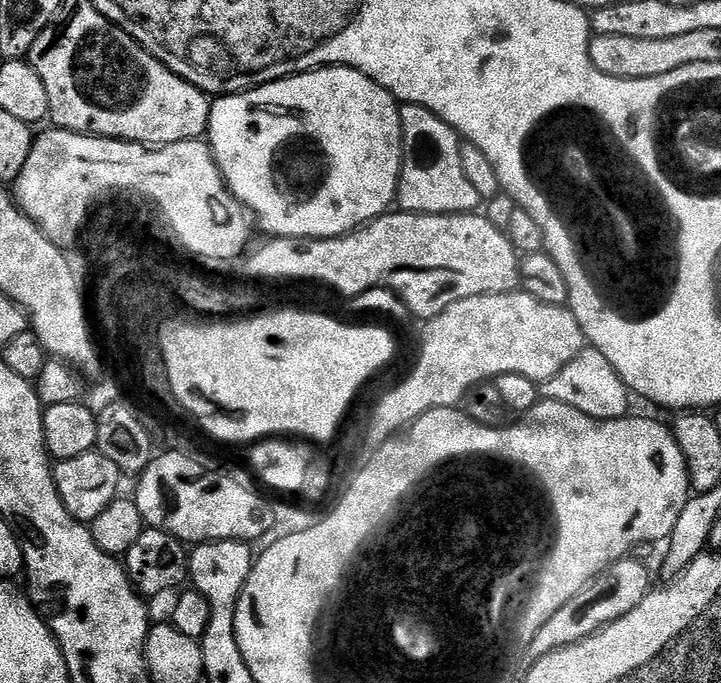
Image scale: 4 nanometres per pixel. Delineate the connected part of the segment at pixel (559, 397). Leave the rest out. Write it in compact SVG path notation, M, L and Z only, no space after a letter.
M585 346L569 364L558 370L558 374L554 374L554 378L543 381L539 389L543 399L574 406L574 410L595 420L622 420L629 415L630 389L624 385L618 370L606 362L606 354L591 346Z

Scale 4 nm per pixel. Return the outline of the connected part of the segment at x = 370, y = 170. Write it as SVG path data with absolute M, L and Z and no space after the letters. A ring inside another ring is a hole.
M325 66L310 72L300 72L297 76L288 76L284 80L262 84L259 88L250 88L246 92L235 92L233 96L213 99L211 106L206 139L212 145L216 164L220 167L220 173L224 175L224 181L227 182L230 191L255 217L259 227L261 224L261 229L265 233L271 228L276 228L276 235L280 232L288 232L292 236L296 232L312 232L312 238L330 238L330 234L355 232L357 228L363 227L371 220L385 215L393 207L391 204L394 204L396 189L400 186L400 163L404 157L402 122L400 121L401 105L395 96L391 96L385 88L378 86L378 82L374 82L357 68Z

